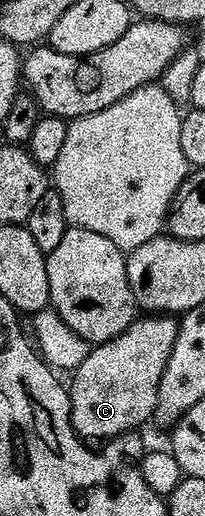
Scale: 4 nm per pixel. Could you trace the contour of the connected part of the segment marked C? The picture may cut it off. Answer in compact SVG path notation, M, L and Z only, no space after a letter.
M150 314L145 318L135 319L134 325L127 332L120 334L107 344L99 344L91 351L90 357L73 373L74 385L69 385L70 420L74 423L74 431L86 442L102 440L109 442L117 436L133 433L141 424L150 424L156 410L156 398L160 390L160 382L164 378L164 370L168 366L168 358L174 349L178 337L179 321L166 314Z

